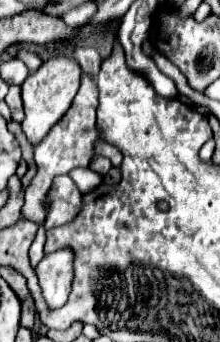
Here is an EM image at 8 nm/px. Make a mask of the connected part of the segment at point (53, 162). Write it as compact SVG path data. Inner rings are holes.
M83 75L81 89L77 91L77 95L73 99L73 105L69 107L65 117L61 117L61 121L57 121L57 125L53 125L53 129L47 133L47 137L45 137L45 141L41 141L41 145L35 145L37 175L33 177L31 185L25 191L25 205L21 209L21 215L25 219L31 219L31 221L39 223L39 234L36 234L29 249L29 258L33 269L44 257L46 229L43 227L43 219L45 219L43 201L45 201L45 195L47 195L47 191L51 187L51 181L57 175L65 175L73 167L87 167L89 165L89 161L93 157L93 141L97 141L97 135L99 135L97 127L95 127L95 109L97 109L97 83L89 75ZM43 230L44 234L42 234Z

